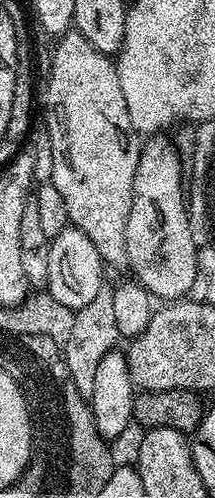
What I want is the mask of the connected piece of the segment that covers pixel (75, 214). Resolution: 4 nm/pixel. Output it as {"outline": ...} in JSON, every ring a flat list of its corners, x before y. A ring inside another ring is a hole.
{"outline":[[76,30,66,32,57,42,50,60,50,77,46,80,44,127,50,134,52,156,58,156,58,160,52,159,50,180,64,197,70,224,92,238,92,246,100,250,103,265,125,265,128,214,132,214,132,190,143,141,132,126,132,118,128,118,128,102,124,102,124,90,120,90,115,61,96,50]]}

